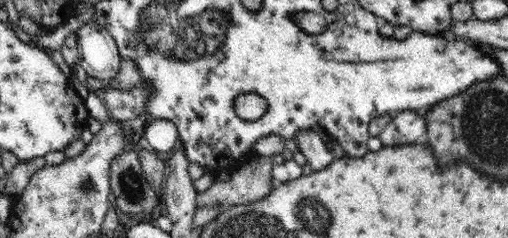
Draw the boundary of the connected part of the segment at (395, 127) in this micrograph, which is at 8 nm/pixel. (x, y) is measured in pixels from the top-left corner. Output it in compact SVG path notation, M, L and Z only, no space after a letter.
M418 110L395 113L379 137L384 146L424 144L428 138L425 114Z

